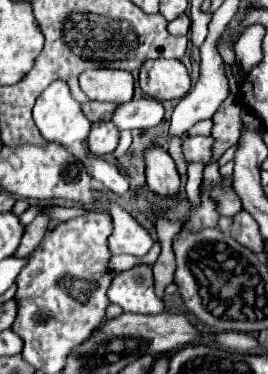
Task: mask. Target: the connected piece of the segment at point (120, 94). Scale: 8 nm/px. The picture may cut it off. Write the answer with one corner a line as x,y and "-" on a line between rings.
84,71
80,75
80,89
88,99
108,101
108,103
126,103
134,93
134,79
128,71

